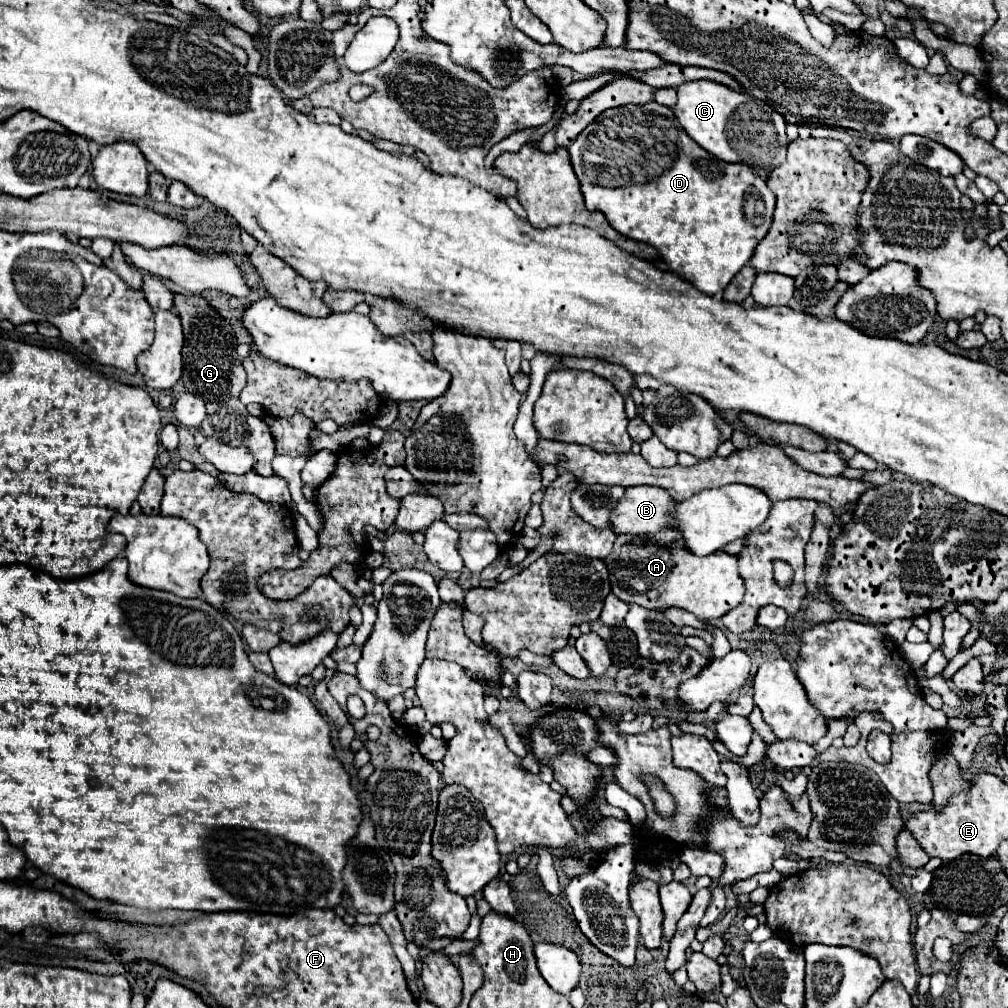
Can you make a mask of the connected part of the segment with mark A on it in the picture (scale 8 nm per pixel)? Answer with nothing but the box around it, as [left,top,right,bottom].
[605,528,745,622]

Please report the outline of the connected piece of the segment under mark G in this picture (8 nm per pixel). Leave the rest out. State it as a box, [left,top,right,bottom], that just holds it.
[175,294,247,402]

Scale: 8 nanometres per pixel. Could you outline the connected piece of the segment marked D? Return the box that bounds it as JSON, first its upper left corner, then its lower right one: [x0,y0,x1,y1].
[569,102,775,296]

